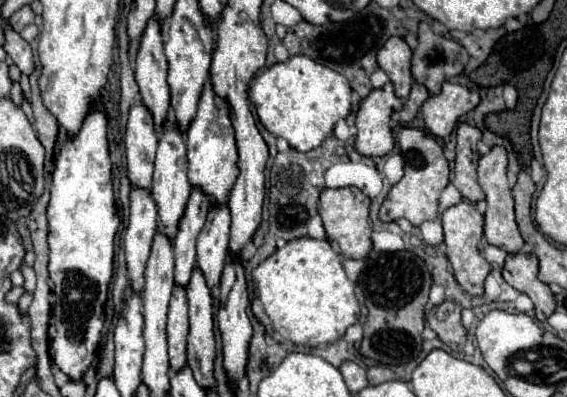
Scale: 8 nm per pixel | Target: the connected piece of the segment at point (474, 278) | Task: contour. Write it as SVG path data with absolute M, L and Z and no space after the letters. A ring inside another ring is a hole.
M462 201L442 213L442 225L446 235L446 255L454 267L454 277L458 285L470 295L484 293L484 279L490 273L490 263L482 255L484 215L476 211L476 207L468 201Z

